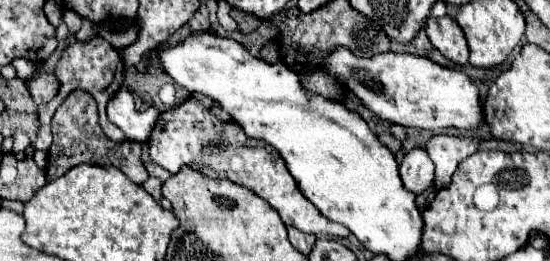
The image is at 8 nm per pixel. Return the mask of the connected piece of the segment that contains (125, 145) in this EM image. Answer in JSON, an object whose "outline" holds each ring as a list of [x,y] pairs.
{"outline":[[[76,90],[72,92],[62,106],[56,110],[54,118],[52,118],[52,134],[54,134],[54,142],[48,154],[48,168],[46,168],[46,176],[48,182],[60,178],[68,168],[82,164],[82,162],[92,162],[92,164],[112,164],[118,170],[122,170],[132,182],[142,184],[148,178],[148,172],[140,160],[140,142],[134,140],[124,140],[124,142],[114,142],[110,140],[100,124],[98,124],[98,110],[96,110],[96,100],[84,92],[84,90]]]}

